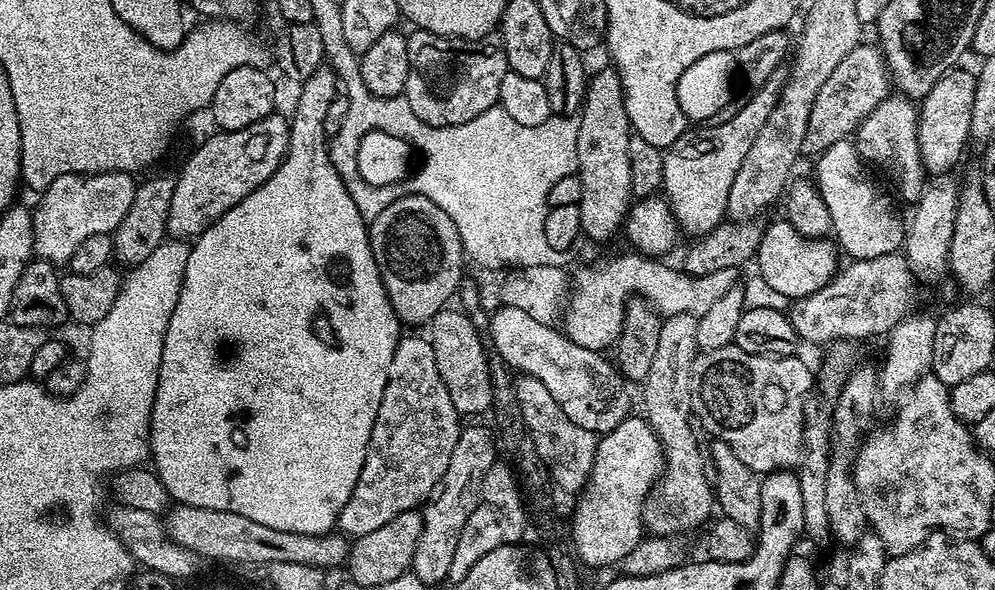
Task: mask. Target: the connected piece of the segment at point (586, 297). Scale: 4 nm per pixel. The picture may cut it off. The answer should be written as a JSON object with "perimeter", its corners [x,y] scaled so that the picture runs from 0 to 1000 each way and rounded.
{"perimeter":[[[642,431],[634,432],[619,434],[616,441],[601,449],[600,454],[587,454],[580,468],[577,468],[577,486],[574,490],[565,531],[565,561],[581,586],[589,586],[589,593],[597,593],[598,597],[608,593],[607,590],[614,592],[625,559],[627,522],[636,503],[650,508],[663,531],[664,537],[692,529],[693,534],[702,539],[706,532],[710,532],[710,525],[714,525],[714,519],[718,519],[718,512],[722,512],[722,505],[726,505],[726,498],[730,498],[734,490],[741,486],[742,481],[740,454],[718,458],[718,464],[693,468],[682,453],[679,453],[679,456],[667,447],[671,444],[666,439]]]}

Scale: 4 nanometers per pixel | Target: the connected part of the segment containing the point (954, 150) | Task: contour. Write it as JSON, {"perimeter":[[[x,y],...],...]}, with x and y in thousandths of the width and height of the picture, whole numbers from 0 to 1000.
{"perimeter":[[[962,112],[957,120],[950,125],[947,132],[943,132],[943,139],[939,139],[939,146],[935,153],[935,159],[931,159],[928,169],[924,171],[923,188],[925,192],[925,212],[923,214],[923,234],[921,236],[921,249],[925,253],[925,275],[930,293],[937,295],[937,292],[945,292],[941,295],[951,295],[965,268],[965,263],[969,258],[969,242],[974,242],[977,222],[975,220],[975,193],[979,186],[979,153],[981,151],[980,127],[975,120],[968,122],[968,114]]]}

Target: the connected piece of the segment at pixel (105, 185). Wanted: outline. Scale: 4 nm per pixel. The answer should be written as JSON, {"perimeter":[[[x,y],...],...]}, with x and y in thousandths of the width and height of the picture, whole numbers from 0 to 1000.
{"perimeter":[[[71,292],[62,295],[50,308],[50,315],[44,325],[39,327],[36,353],[31,354],[32,395],[34,397],[33,429],[39,439],[49,441],[57,451],[67,449],[68,439],[78,424],[78,417],[86,403],[93,397],[112,397],[117,392],[119,376],[127,369],[127,359],[131,356],[131,346],[135,342],[138,307],[132,292]]]}

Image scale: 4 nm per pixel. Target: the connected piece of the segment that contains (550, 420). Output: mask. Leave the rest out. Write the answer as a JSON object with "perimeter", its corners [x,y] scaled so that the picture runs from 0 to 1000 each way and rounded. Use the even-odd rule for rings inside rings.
{"perimeter":[[[530,634],[518,639],[517,656],[521,688],[525,688],[525,708],[529,708],[529,729],[533,729],[533,742],[537,749],[537,763],[544,786],[551,797],[555,819],[567,834],[582,837],[591,822],[593,797],[597,790],[600,734],[581,722],[581,715],[573,715],[569,708],[569,695],[557,681],[553,661],[541,647],[541,641]]]}

